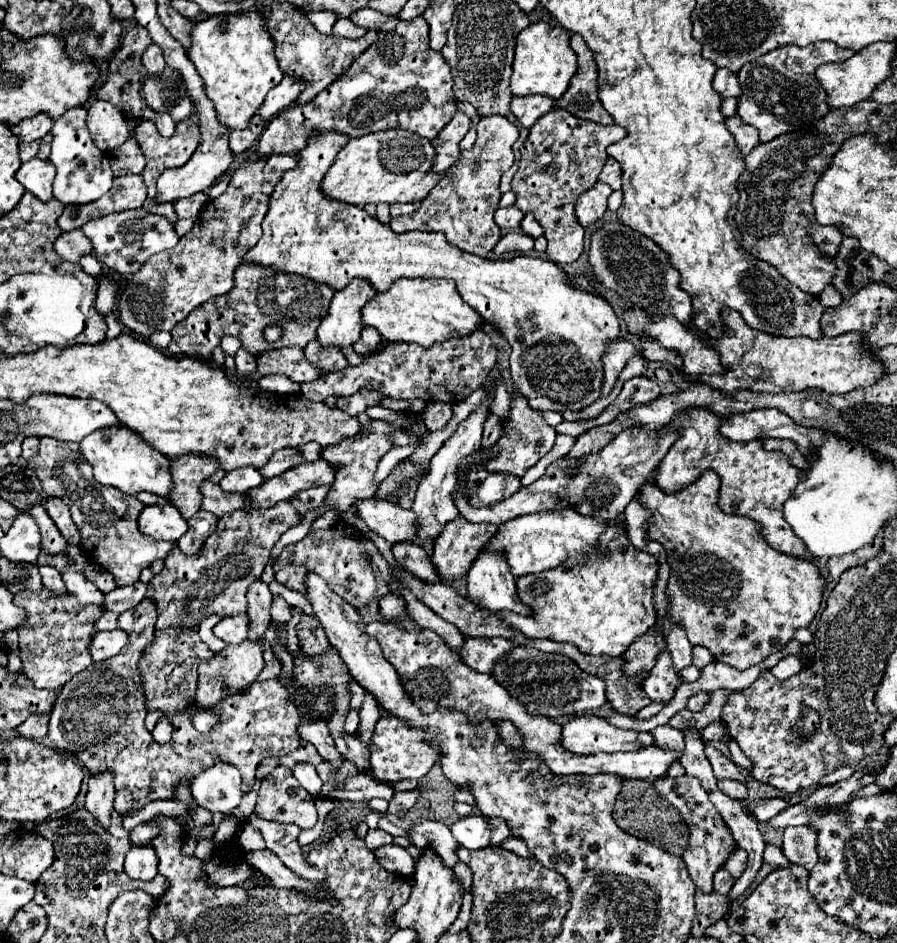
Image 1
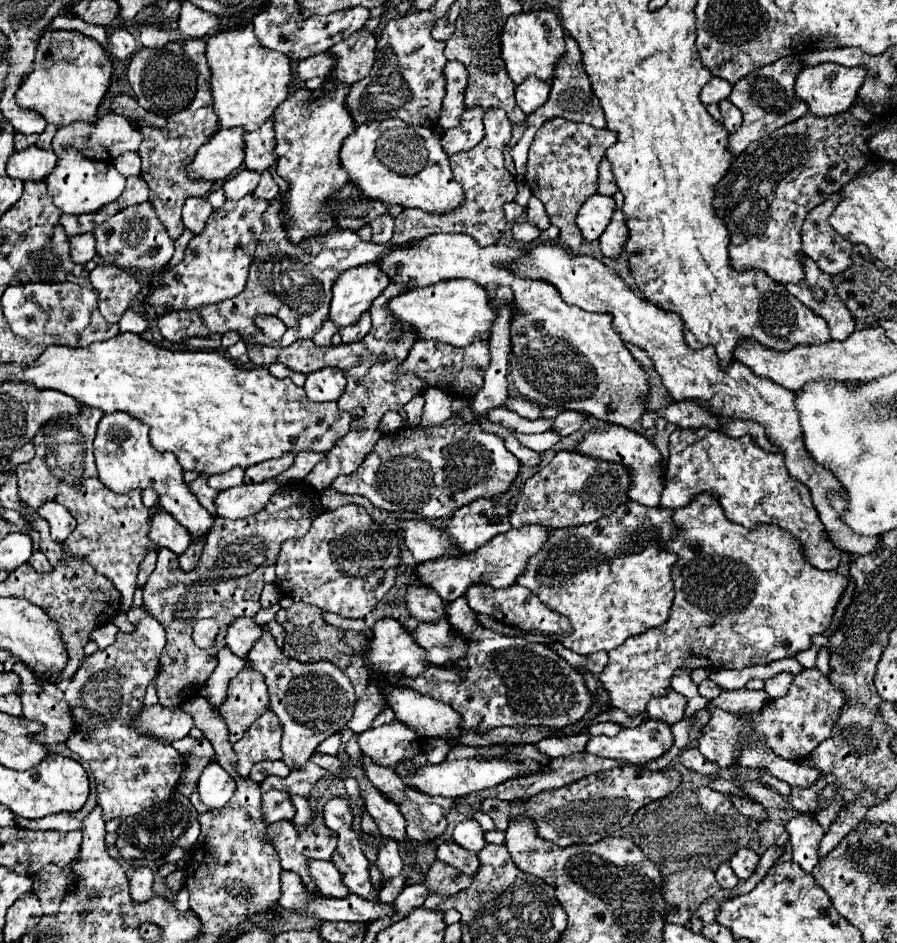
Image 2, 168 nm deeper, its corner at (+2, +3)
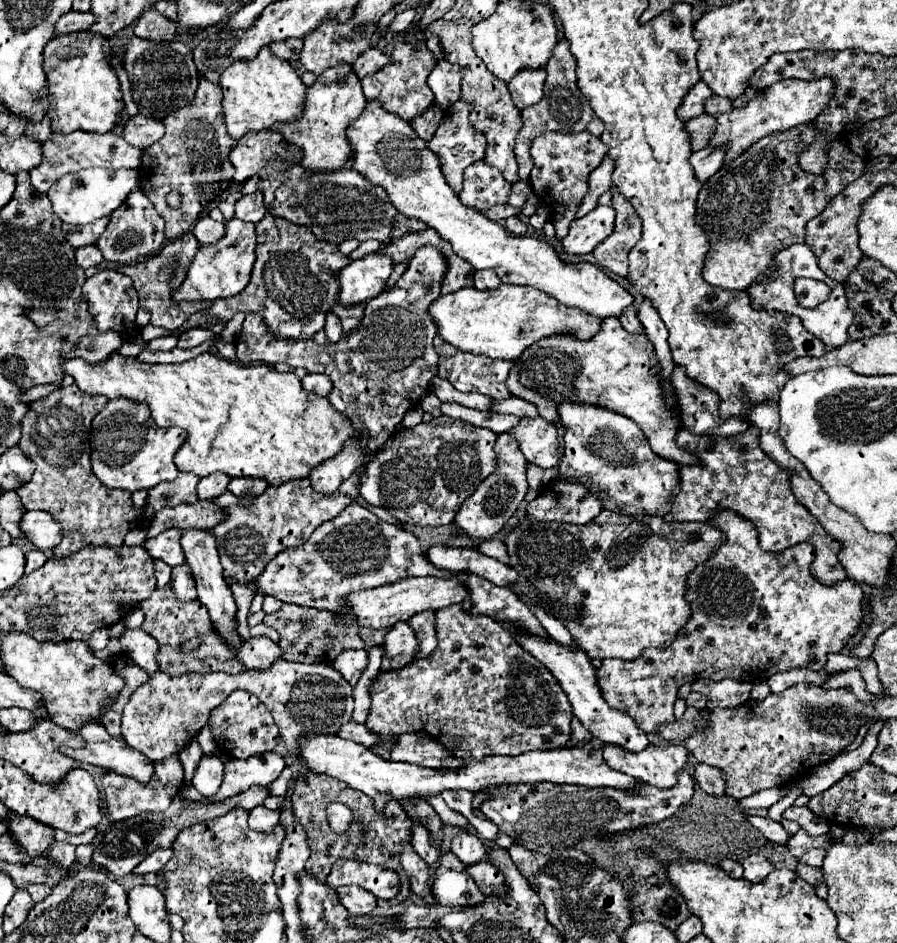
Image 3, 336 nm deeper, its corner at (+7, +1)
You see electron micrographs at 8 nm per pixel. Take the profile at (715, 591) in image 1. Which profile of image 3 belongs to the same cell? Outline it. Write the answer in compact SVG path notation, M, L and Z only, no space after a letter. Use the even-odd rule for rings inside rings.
M722 512L718 514L714 520L712 520L712 526L720 528L722 532L726 532L726 542L718 548L718 552L704 564L704 566L698 566L690 578L688 578L688 592L686 592L686 600L690 602L690 608L692 608L692 618L688 620L688 624L680 630L678 638L666 648L648 648L638 660L618 660L618 658L606 658L602 668L598 670L598 686L602 690L602 696L606 698L606 702L610 704L610 708L614 710L622 710L626 712L628 716L634 718L634 722L646 732L646 734L656 734L658 726L662 724L670 724L674 722L674 692L686 684L686 682L692 682L694 678L708 678L708 680L724 680L724 678L732 678L732 680L738 680L738 682L750 682L750 684L756 684L760 680L766 680L770 678L772 674L776 672L788 672L792 668L812 668L812 670L822 670L828 662L828 654L838 654L846 644L848 644L848 638L852 638L858 630L858 626L862 624L862 618L864 618L864 612L862 612L862 602L864 602L864 592L858 584L854 584L852 580L842 580L834 586L824 586L820 584L810 568L812 568L812 556L814 556L814 548L810 544L796 544L796 546L790 546L788 550L784 552L764 552L760 546L758 546L758 534L756 534L756 528L744 520L742 516L734 514L734 512Z

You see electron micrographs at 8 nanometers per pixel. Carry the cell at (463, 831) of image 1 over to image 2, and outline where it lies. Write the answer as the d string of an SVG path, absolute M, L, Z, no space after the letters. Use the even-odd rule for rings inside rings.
M473 818L459 822L453 830L453 840L463 846L469 852L481 852L485 846L485 830L481 828L481 824Z

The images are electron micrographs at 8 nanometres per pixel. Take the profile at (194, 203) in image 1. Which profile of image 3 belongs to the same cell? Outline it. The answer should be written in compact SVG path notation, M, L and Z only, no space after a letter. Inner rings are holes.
M202 216L196 222L192 232L198 238L198 242L202 246L206 246L206 244L216 244L226 234L226 226L224 226L224 222L214 222L210 216Z

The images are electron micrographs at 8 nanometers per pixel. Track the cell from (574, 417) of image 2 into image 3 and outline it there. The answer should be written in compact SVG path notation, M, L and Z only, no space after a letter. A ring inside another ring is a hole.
M522 416L518 428L514 428L510 434L518 440L520 450L530 464L536 464L544 470L558 464L558 452L548 452L548 446L558 444L558 432L554 424L548 424L540 416Z

